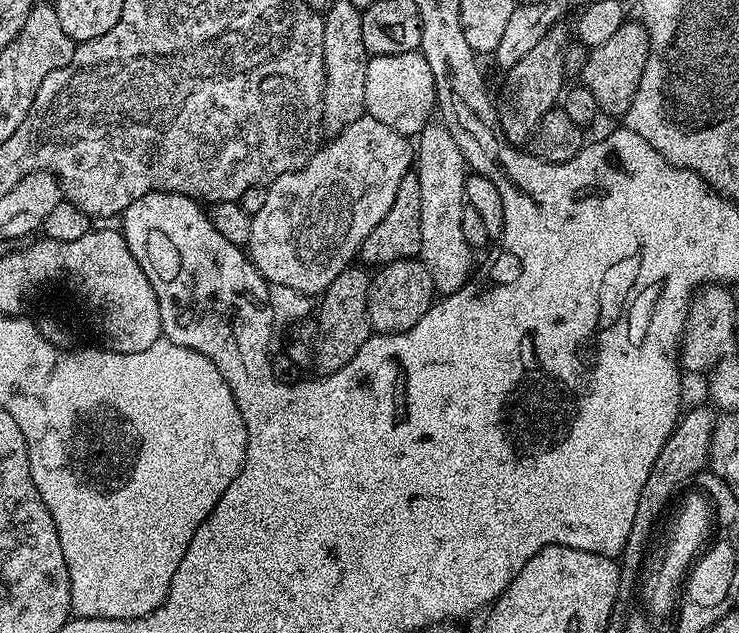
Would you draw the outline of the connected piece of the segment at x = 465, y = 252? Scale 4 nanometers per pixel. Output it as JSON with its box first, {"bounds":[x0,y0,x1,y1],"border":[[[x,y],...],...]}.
{"bounds":[414,122,474,293],"border":[[[429,122],[420,132],[414,152],[414,171],[422,190],[422,246],[419,259],[432,275],[437,293],[456,292],[473,275],[474,250],[462,235],[462,210],[466,206],[464,183],[468,181],[470,172],[458,142],[454,142],[454,134],[450,134],[443,123]]]}

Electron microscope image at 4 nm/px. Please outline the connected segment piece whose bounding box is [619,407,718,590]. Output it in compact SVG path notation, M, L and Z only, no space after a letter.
M711 407L692 408L683 413L676 422L676 428L670 434L666 446L662 446L662 454L654 462L654 470L650 470L650 478L642 485L642 494L638 494L638 511L634 514L634 526L630 526L630 538L626 542L620 565L620 587L628 590L636 584L636 575L640 572L640 563L644 560L644 551L648 548L648 539L664 512L664 507L672 500L672 495L680 487L696 479L709 467L711 454L711 438L718 419Z

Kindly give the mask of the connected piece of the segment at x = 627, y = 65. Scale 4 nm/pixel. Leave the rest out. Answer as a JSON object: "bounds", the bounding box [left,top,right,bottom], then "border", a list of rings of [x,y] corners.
{"bounds":[579,22,648,117],"border":[[[625,22],[614,34],[614,38],[602,42],[602,46],[591,49],[586,58],[585,68],[582,70],[579,79],[582,81],[582,87],[590,90],[594,94],[601,113],[606,117],[623,117],[626,110],[630,110],[630,102],[634,102],[634,94],[638,90],[638,82],[642,82],[642,70],[646,70],[646,58],[648,57],[648,32],[644,25],[639,22]]]}

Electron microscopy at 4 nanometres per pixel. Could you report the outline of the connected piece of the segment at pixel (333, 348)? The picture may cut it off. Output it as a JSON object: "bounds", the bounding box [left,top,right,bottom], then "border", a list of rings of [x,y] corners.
{"bounds":[313,266,374,376],"border":[[[349,266],[342,274],[338,274],[338,278],[330,282],[318,300],[318,311],[314,316],[316,343],[313,346],[313,358],[315,371],[325,376],[342,370],[342,366],[346,366],[346,362],[350,362],[350,358],[362,350],[374,332],[368,320],[367,306],[370,272],[367,267],[356,267]]]}

